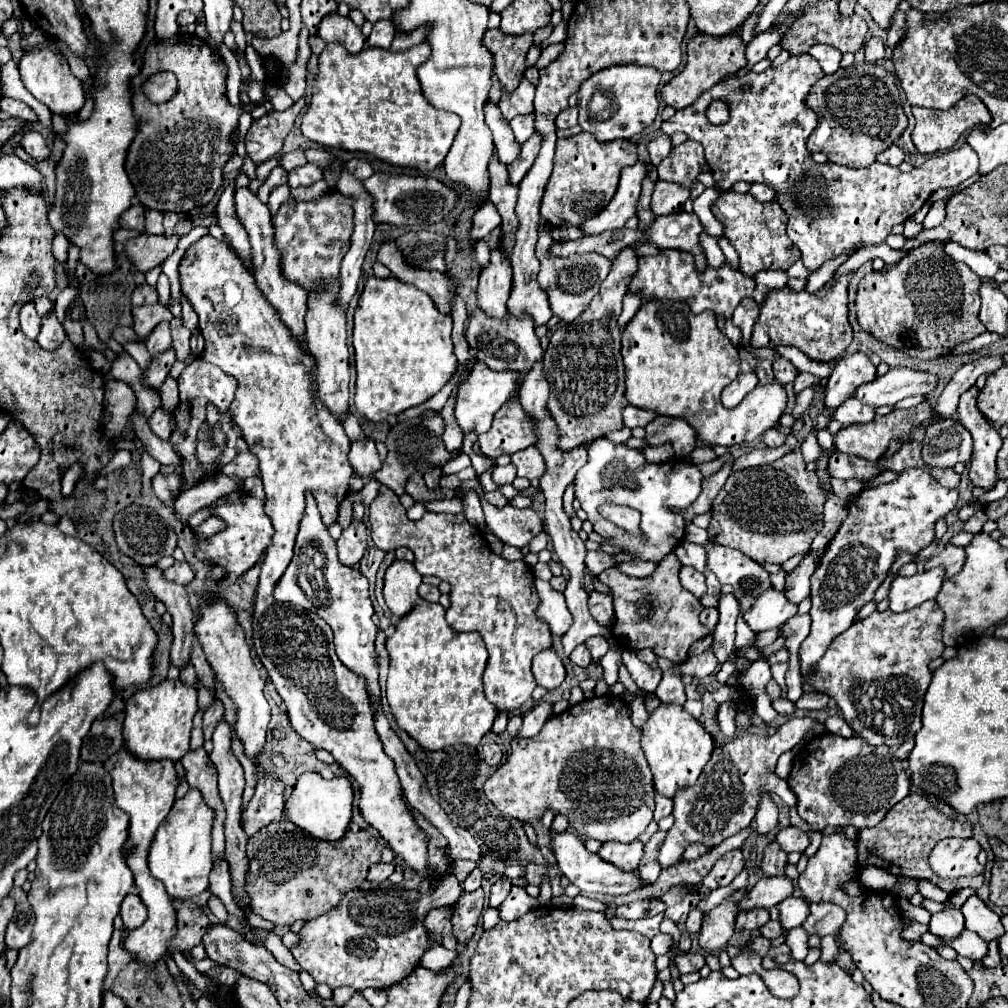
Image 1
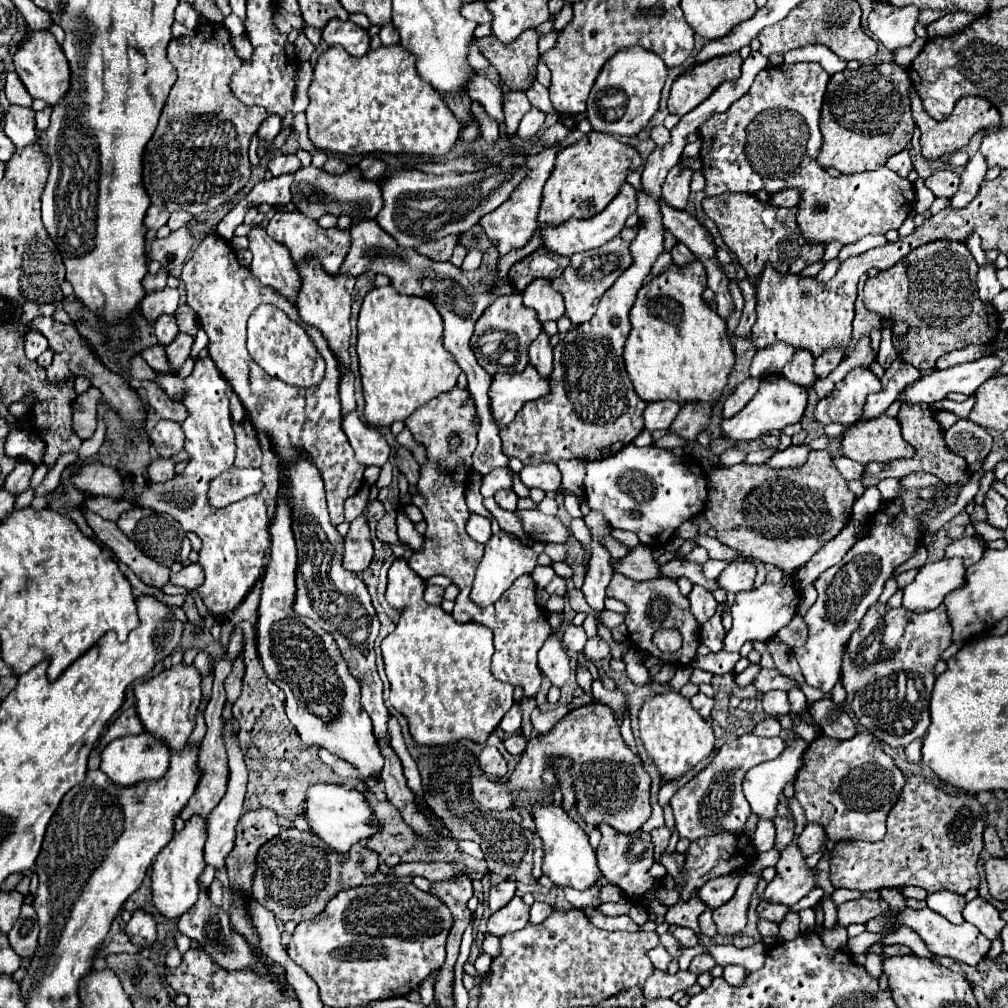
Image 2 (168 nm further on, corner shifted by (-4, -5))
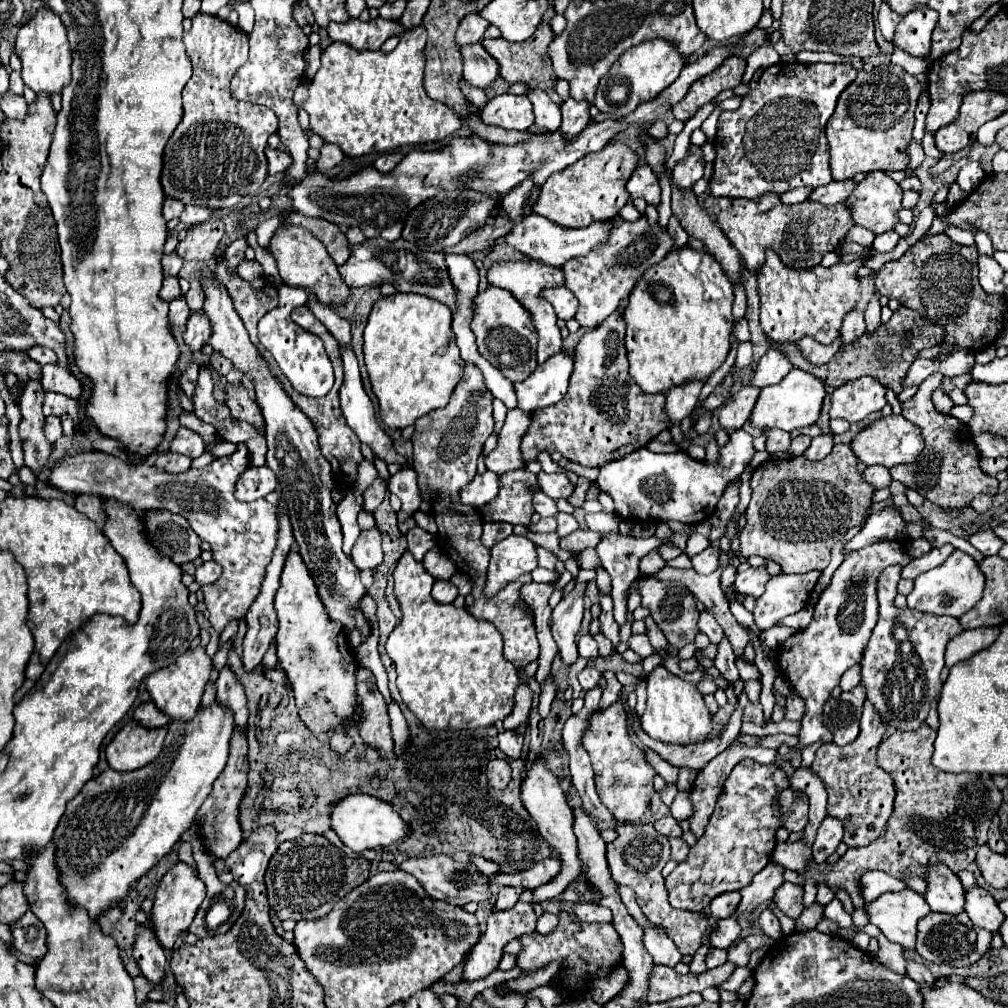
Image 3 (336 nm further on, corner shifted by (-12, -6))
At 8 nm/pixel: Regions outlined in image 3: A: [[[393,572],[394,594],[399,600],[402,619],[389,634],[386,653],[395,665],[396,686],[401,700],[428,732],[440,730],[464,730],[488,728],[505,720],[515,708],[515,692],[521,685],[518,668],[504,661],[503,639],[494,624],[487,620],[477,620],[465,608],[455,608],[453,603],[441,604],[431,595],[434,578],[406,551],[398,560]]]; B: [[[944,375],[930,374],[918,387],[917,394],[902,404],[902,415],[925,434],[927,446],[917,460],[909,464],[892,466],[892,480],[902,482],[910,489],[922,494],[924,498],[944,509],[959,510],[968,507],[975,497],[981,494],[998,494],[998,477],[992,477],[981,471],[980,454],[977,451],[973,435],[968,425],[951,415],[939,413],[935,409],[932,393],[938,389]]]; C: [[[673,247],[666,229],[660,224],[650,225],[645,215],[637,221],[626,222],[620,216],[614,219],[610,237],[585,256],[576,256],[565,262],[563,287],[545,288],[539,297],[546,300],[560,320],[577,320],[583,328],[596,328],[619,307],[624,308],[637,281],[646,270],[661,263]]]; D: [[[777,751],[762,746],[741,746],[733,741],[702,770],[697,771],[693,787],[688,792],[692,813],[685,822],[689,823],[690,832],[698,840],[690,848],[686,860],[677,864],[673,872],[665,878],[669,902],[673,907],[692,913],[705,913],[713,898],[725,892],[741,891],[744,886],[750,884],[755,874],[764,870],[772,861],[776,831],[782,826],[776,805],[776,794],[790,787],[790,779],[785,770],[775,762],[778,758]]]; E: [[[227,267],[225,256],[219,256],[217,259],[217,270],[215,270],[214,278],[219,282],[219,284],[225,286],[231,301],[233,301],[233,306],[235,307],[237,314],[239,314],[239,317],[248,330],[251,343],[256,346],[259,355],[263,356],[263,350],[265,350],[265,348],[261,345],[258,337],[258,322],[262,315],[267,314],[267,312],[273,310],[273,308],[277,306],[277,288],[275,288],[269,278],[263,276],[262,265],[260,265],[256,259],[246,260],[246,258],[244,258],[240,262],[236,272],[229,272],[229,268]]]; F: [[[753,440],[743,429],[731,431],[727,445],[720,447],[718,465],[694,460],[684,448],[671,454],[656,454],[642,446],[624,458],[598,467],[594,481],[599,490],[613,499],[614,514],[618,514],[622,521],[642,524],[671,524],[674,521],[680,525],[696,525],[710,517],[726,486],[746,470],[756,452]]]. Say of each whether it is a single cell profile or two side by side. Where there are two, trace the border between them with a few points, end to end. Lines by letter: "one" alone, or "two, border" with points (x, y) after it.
A: one
B: one
C: two, border (563, 285), (576, 297), (577, 307), (574, 318)
D: two, border (775, 763), (759, 763), (750, 758), (743, 759), (724, 781), (719, 799), (699, 839)
E: two, border (236, 273), (246, 281), (262, 276)
F: one

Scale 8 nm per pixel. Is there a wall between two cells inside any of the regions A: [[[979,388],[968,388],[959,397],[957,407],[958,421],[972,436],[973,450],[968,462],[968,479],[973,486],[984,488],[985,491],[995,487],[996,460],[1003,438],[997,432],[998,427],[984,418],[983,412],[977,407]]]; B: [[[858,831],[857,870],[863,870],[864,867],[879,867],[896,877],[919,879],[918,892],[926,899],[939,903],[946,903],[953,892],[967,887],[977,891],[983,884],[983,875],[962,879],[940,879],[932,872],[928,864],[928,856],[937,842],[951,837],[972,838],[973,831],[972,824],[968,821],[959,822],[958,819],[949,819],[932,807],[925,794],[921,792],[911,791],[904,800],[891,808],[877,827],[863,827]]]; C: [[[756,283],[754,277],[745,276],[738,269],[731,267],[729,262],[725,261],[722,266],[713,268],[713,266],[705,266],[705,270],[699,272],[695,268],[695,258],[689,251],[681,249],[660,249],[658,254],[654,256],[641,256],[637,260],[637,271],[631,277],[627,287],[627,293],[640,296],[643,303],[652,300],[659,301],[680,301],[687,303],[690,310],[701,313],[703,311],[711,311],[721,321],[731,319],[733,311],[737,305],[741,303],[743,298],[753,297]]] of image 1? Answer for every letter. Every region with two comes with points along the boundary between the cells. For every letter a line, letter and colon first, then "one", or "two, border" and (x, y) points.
A: one
B: two, border (920, 881), (922, 879), (929, 879), (949, 894)
C: one

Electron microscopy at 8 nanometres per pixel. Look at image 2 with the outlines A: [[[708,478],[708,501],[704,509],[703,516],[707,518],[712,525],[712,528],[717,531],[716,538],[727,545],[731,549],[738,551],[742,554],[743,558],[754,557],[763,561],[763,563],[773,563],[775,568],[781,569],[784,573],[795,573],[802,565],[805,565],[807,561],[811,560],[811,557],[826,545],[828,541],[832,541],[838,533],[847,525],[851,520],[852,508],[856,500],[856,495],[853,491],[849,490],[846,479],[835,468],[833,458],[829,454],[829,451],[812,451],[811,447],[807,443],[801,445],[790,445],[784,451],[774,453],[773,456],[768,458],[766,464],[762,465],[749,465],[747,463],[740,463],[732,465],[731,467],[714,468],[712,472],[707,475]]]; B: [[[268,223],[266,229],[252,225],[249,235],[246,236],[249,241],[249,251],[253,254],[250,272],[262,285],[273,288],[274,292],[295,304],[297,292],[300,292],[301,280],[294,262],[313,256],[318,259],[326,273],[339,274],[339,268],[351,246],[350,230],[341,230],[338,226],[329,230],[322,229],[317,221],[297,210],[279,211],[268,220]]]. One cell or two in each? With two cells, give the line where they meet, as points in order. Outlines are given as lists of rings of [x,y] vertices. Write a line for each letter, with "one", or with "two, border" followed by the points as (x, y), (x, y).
A: two, border (811, 450), (806, 460), (798, 466), (774, 468), (769, 467), (766, 463)
B: two, border (265, 229), (271, 237), (286, 246), (290, 257), (294, 261)

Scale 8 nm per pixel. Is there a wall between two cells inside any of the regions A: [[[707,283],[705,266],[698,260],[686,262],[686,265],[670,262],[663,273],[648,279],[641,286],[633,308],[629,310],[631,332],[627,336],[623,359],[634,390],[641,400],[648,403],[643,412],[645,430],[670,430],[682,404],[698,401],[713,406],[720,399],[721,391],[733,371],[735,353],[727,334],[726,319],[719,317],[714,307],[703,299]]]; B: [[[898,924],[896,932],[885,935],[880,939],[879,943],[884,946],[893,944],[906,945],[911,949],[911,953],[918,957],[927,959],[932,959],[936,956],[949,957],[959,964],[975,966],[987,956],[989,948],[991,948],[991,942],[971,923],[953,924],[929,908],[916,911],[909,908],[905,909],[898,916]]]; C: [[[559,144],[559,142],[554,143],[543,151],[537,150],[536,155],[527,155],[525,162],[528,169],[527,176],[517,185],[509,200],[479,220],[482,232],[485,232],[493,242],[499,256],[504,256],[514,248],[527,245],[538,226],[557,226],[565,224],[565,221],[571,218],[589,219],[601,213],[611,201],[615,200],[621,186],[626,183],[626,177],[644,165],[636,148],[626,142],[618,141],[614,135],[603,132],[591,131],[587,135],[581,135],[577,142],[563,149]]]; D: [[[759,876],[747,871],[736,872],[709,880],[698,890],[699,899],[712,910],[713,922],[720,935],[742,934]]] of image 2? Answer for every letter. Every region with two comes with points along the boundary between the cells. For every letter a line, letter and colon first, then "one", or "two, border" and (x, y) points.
A: two, border (648, 404), (651, 401), (666, 398), (673, 401), (676, 400), (681, 404)
B: two, border (899, 926), (903, 924), (908, 926), (922, 940), (926, 947), (936, 955)
C: two, border (561, 149), (555, 157), (553, 168), (541, 192), (536, 217), (538, 225)
D: two, border (742, 872), (736, 889), (728, 901), (712, 910)

